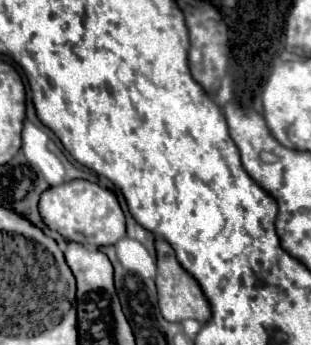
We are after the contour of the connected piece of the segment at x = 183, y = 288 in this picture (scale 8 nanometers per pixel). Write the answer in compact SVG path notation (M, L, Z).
M155 235L155 253L157 253L155 285L157 285L157 299L159 299L161 315L167 321L197 319L199 323L207 323L207 319L211 319L211 311L207 307L207 299L203 299L203 293L199 291L199 283L195 283L195 279L191 279L191 275L187 275L187 271L183 271L171 245L159 235Z

